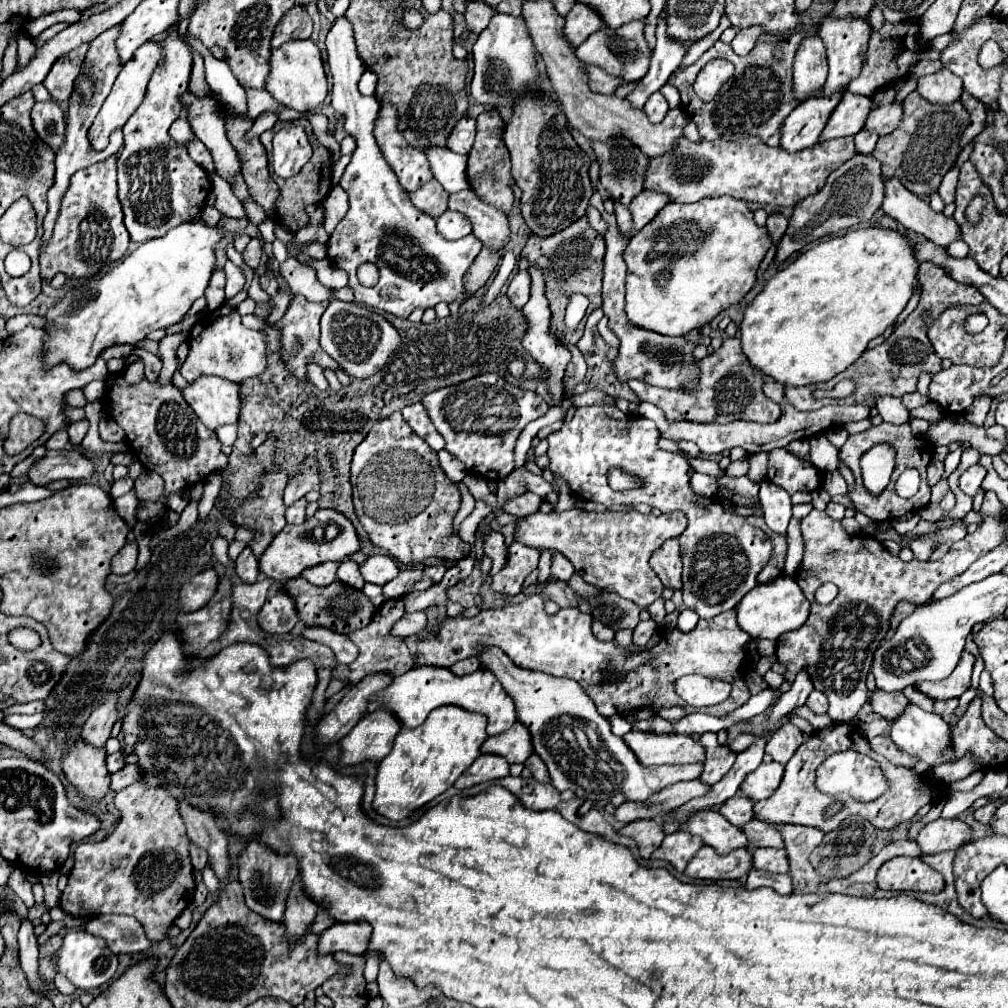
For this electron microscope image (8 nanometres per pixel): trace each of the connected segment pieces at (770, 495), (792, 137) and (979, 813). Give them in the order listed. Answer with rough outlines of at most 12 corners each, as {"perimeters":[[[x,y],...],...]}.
{"perimeters":[[[769,480],[759,499],[767,526],[786,534],[792,517],[791,496]],[[847,86],[801,102],[785,120],[789,152],[817,144]],[[991,804],[975,810],[975,820],[989,824],[997,806]]]}

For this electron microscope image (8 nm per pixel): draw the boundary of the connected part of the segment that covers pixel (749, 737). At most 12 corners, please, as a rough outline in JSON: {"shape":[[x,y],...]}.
{"shape":[[749,732],[739,734],[737,740],[729,744],[729,748],[743,752],[753,742],[759,740],[757,734]]}

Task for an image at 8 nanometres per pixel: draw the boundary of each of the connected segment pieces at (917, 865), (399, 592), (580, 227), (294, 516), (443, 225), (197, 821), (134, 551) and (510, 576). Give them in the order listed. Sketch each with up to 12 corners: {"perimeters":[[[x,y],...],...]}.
{"perimeters":[[[897,856],[877,872],[881,890],[941,892],[945,880],[921,856]],[[419,568],[405,570],[383,586],[385,598],[427,590],[433,580]],[[587,218],[521,252],[543,270],[549,332],[575,344],[563,326],[571,294],[601,308],[605,240]],[[301,498],[287,508],[287,524],[305,520],[307,500]],[[445,210],[437,218],[437,232],[459,240],[471,232],[463,214]],[[179,802],[189,840],[209,854],[221,882],[231,872],[229,840],[219,822]],[[127,542],[111,560],[113,574],[135,570],[139,546]],[[519,542],[507,550],[493,590],[519,594],[537,568],[539,552]]]}

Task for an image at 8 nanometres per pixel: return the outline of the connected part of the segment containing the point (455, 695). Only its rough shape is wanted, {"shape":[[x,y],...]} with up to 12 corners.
{"shape":[[417,666],[371,698],[403,726],[455,704],[485,714],[489,736],[517,722],[513,698],[489,670],[457,676]]}

